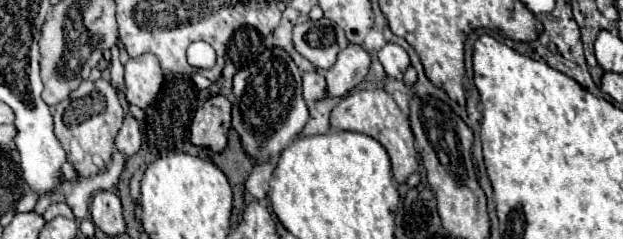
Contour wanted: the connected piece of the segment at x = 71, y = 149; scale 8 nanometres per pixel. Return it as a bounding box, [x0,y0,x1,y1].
[52,79,124,177]

